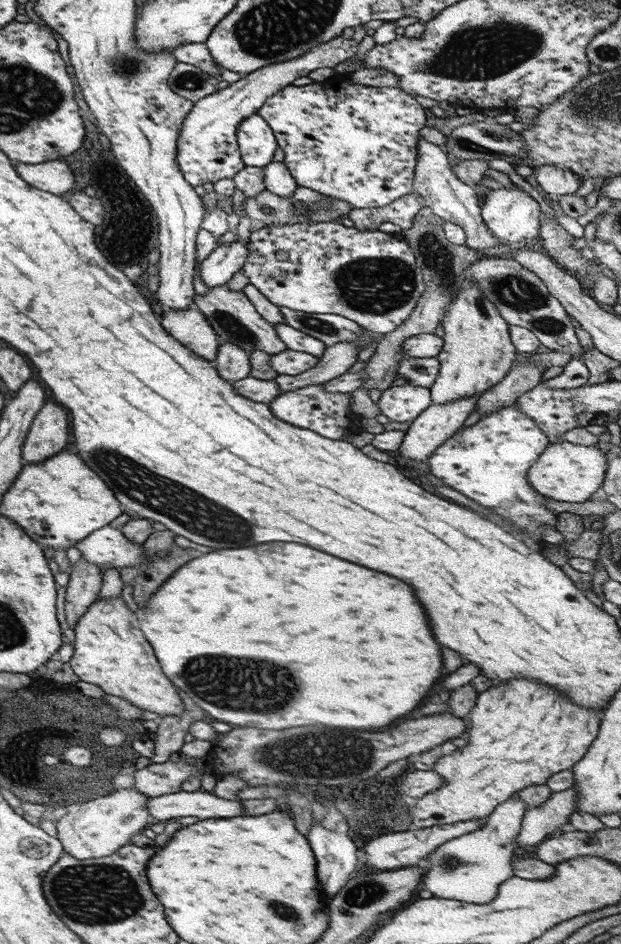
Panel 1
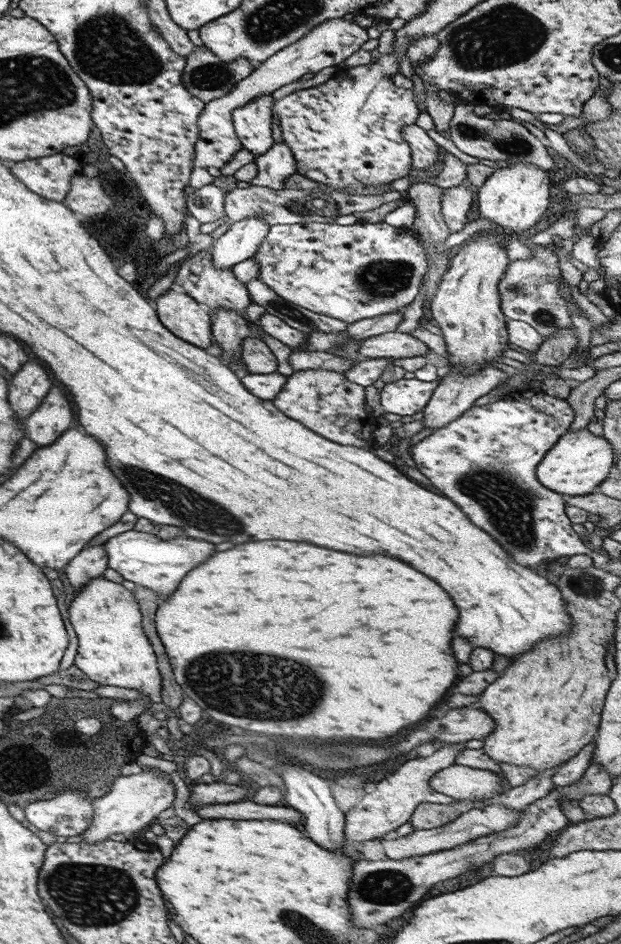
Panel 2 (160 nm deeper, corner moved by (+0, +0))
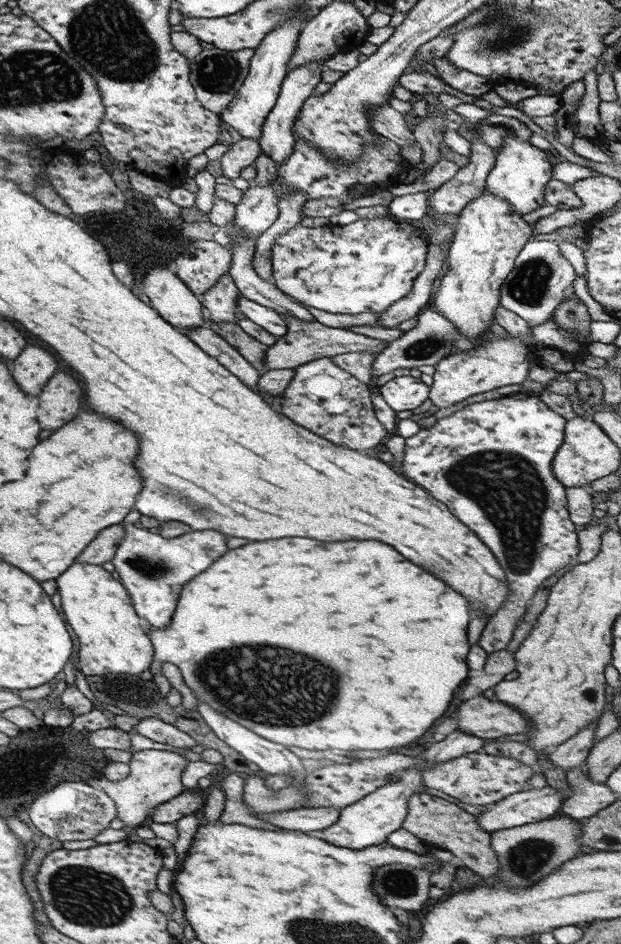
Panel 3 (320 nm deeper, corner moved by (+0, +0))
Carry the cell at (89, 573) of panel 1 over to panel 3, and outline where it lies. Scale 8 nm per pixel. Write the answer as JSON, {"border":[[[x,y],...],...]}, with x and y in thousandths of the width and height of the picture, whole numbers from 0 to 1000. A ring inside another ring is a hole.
{"border":[[[192,554],[171,557],[130,583],[122,589],[122,594],[148,599],[163,599],[166,595],[179,593],[188,583],[190,575],[195,574],[198,566],[198,557]]]}

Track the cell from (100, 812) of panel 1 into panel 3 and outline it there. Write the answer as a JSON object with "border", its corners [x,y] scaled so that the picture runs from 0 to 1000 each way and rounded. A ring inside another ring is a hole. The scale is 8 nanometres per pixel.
{"border":[[[224,794],[211,800],[205,807],[208,820],[198,826],[177,828],[161,823],[150,828],[151,832],[166,836],[166,839],[179,845],[187,854],[187,865],[200,874],[209,876],[225,875],[240,865],[240,856],[245,858],[275,847],[280,843],[295,839],[290,821],[301,811],[301,804],[275,794]]]}

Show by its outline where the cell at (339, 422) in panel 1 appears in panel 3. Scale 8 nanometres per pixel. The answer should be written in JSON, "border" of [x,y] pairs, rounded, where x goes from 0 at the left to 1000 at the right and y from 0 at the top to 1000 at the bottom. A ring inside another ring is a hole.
{"border":[[[535,378],[512,379],[473,391],[475,397],[452,416],[454,427],[449,436],[481,451],[490,451],[504,460],[520,463],[539,471],[565,477],[596,480],[601,474],[623,463],[620,454],[601,438],[594,409],[573,403],[565,396],[536,386]]]}

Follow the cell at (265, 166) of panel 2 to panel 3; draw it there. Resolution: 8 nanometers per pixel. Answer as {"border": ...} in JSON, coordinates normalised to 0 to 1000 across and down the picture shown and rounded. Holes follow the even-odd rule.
{"border":[[[504,65],[502,67],[491,67],[461,75],[443,110],[430,120],[428,127],[424,128],[419,145],[415,146],[420,162],[428,163],[428,166],[433,166],[444,176],[452,174],[459,168],[464,168],[464,165],[469,163],[473,151],[470,142],[473,126],[488,107],[506,97],[507,90],[514,89],[514,81],[520,73],[522,68],[517,65]]]}

